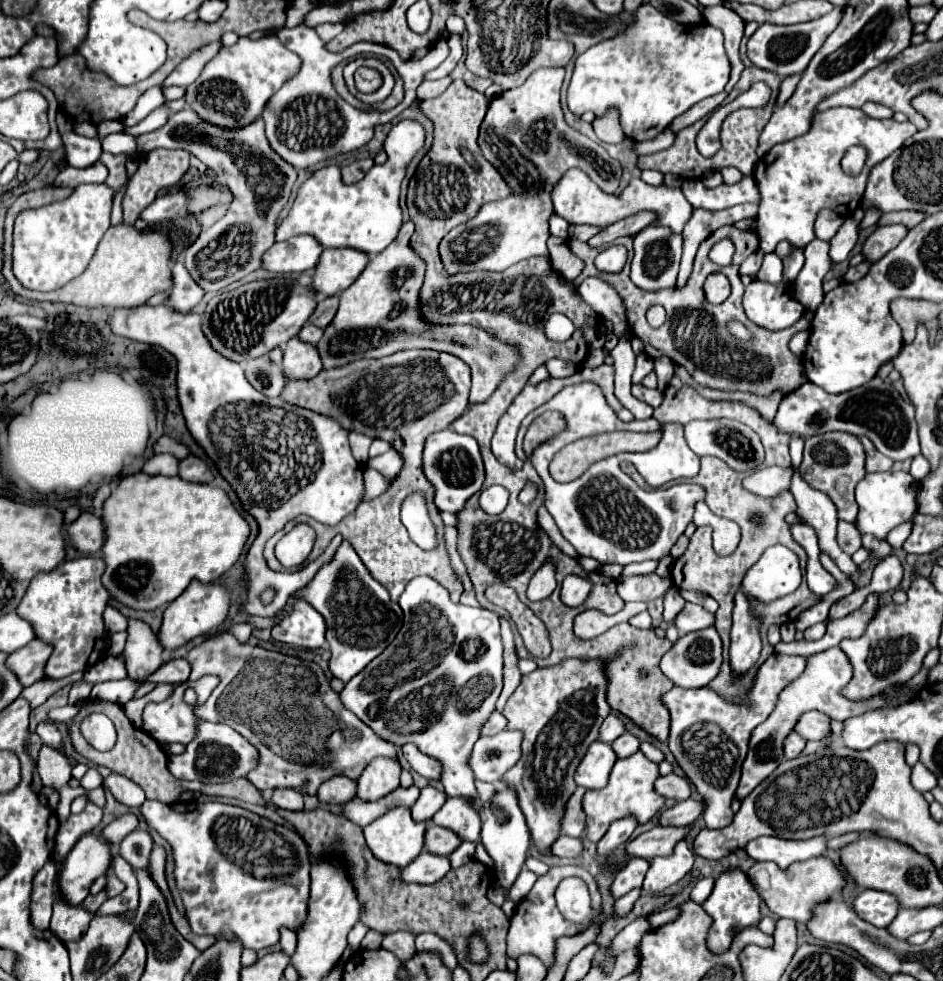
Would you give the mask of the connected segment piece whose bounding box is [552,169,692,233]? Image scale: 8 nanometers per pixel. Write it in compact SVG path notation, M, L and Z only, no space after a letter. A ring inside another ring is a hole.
M568 169L564 177L560 177L560 181L552 189L552 203L554 203L554 211L560 217L564 217L568 223L586 223L594 227L612 225L640 211L652 211L656 213L652 225L670 227L672 233L680 233L692 215L692 205L686 201L680 189L670 191L668 187L652 187L646 185L642 179L632 179L620 195L610 195L600 191L600 187L582 169Z

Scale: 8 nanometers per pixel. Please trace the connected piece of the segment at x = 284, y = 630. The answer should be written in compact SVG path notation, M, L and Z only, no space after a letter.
M298 601L292 613L272 629L272 639L292 647L318 649L326 641L324 633L326 633L324 617L306 601Z

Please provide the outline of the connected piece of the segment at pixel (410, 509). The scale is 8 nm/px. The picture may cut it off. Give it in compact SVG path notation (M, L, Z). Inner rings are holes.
M410 495L402 505L402 523L410 535L410 539L422 547L432 549L436 545L436 531L428 517L428 509L424 497Z

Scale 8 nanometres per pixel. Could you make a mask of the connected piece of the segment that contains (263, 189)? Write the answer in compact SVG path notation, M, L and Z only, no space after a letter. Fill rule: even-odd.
M182 109L172 113L166 125L138 137L140 153L148 153L158 147L184 149L196 155L204 165L212 167L224 179L226 187L234 195L226 215L210 229L204 229L200 237L184 251L184 263L192 279L204 291L220 291L230 283L246 277L248 273L260 269L262 253L274 243L278 213L288 203L290 189L296 181L294 167L270 149L264 135L264 121L258 119L242 129L220 129L200 121L192 109ZM210 245L212 253L200 253Z

